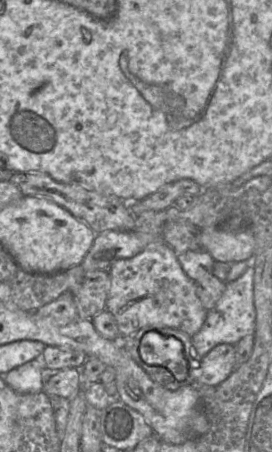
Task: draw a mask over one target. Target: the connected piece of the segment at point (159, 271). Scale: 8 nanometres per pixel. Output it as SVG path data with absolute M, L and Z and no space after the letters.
M165 242L153 244L137 255L116 261L108 270L110 289L106 309L114 316L120 335L126 338L145 326L170 327L185 332L190 337L202 327L207 310L196 293L195 282L183 271L175 251Z

